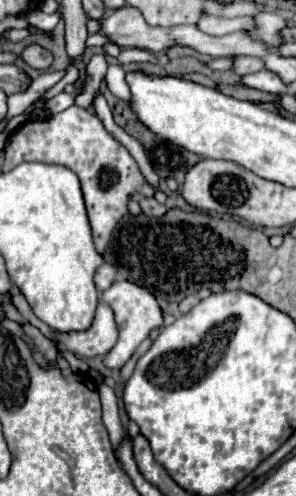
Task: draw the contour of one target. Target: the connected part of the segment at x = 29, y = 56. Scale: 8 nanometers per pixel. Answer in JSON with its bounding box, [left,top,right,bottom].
[21,44,53,70]

